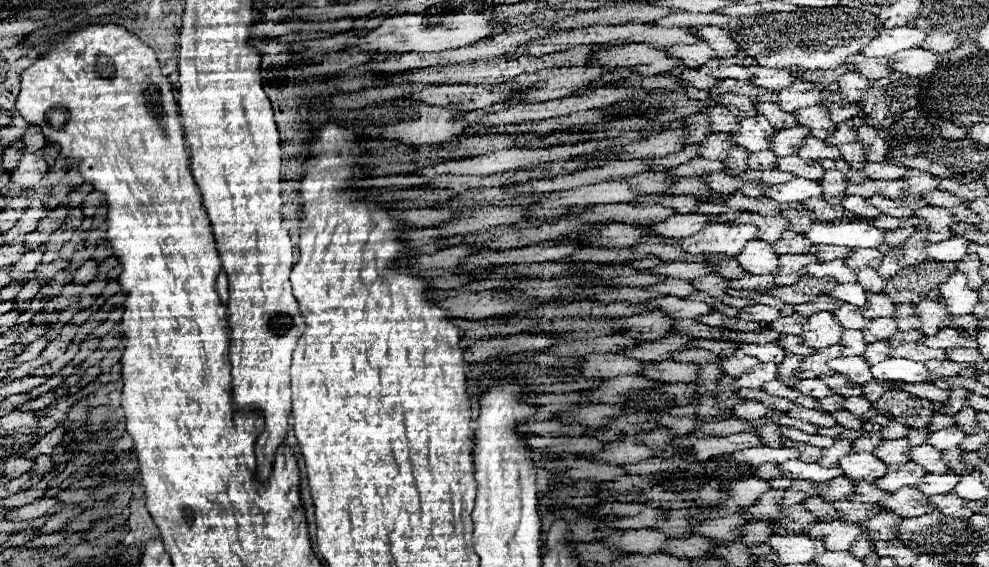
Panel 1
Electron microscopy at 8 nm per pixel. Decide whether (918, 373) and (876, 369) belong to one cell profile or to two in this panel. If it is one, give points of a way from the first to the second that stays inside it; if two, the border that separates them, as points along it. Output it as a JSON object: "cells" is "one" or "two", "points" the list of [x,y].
{"cells":"one","points":[[888,369]]}

